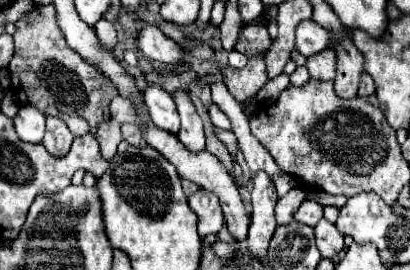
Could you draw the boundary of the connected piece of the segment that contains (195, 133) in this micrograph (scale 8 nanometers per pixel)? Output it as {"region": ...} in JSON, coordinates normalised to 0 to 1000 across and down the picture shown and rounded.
{"region":[[[432,330],[422,344],[422,367],[432,381],[432,411],[441,433],[441,478],[432,493],[437,522],[461,544],[466,559],[490,559],[500,552],[500,493],[495,493],[495,448],[461,359],[456,337]]]}

